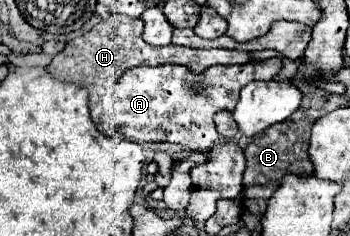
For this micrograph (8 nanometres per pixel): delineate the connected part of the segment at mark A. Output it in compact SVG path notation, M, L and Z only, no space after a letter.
M280 58L242 66L210 66L198 74L192 74L186 66L174 64L154 68L136 66L124 72L124 76L116 82L110 102L104 106L106 112L102 120L122 138L136 142L174 142L202 152L220 138L214 126L214 114L222 110L234 112L242 86L252 80L274 78L280 66Z

